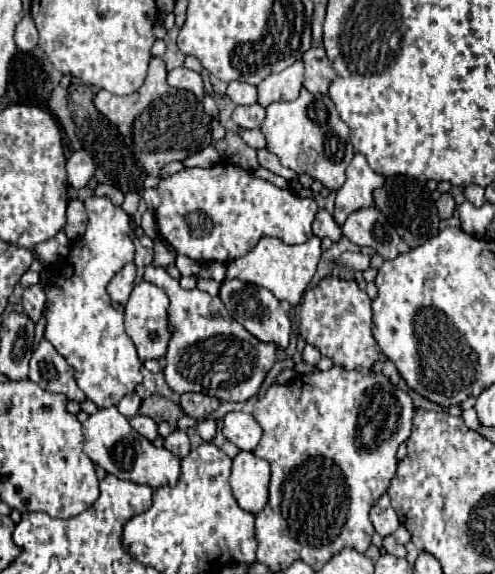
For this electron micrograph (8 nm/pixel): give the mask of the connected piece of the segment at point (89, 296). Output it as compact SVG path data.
M92 196L85 201L89 223L83 237L79 237L71 244L69 257L65 269L57 269L53 277L39 279L45 291L45 339L55 347L59 355L65 357L69 367L75 371L75 381L79 389L91 399L99 409L107 409L117 405L125 395L131 395L135 387L143 381L141 375L141 359L137 349L123 327L123 311L115 311L111 297L107 293L107 285L111 279L129 263L133 261L133 241L130 234L130 216L119 206L113 205L107 197Z

